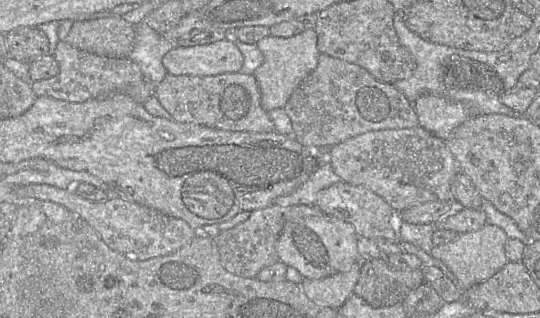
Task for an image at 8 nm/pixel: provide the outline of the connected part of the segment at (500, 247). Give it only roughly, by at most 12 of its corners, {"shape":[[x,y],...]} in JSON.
{"shape":[[486,224],[434,245],[467,291],[509,261],[500,227]]}

